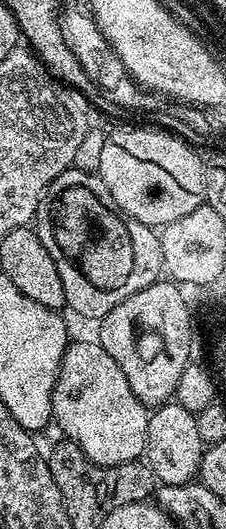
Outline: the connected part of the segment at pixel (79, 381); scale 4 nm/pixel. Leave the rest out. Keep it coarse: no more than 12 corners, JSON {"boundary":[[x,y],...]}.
{"boundary":[[67,343],[53,423],[100,466],[141,461],[150,412],[112,354]]}

